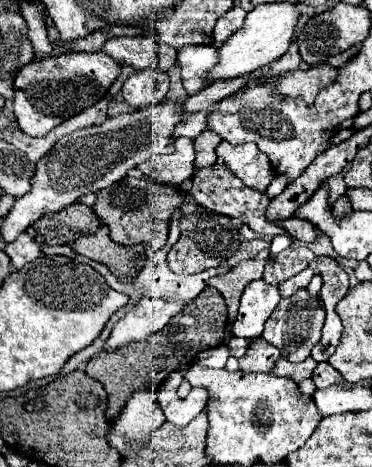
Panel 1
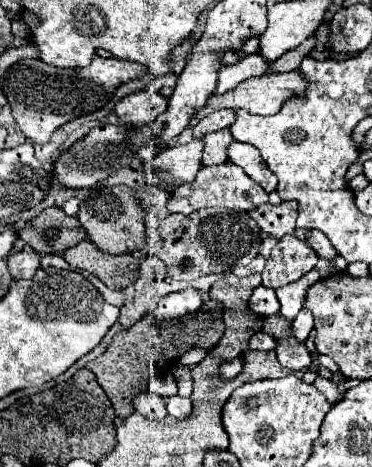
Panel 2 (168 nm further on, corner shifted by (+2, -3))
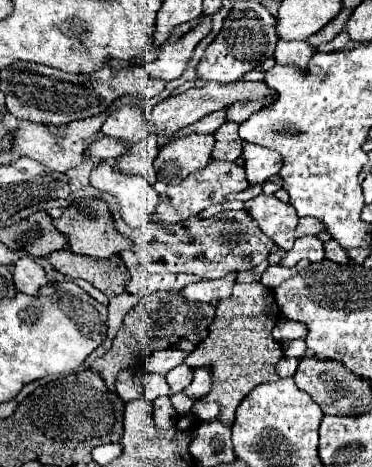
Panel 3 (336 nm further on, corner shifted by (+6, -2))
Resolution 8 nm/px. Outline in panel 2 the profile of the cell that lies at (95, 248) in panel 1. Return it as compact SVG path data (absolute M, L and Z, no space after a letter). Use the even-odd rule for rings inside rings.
M89 239L81 241L75 247L65 251L65 261L71 267L91 271L97 275L109 289L125 289L139 277L139 259L131 253L123 255L109 255L93 247Z

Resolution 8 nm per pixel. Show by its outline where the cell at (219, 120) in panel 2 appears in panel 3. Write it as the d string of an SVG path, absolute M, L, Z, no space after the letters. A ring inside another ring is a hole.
M277 94L273 98L265 98L265 100L255 100L255 102L235 102L233 106L227 108L227 120L233 120L233 122L245 122L253 112L269 106L273 100L277 98Z

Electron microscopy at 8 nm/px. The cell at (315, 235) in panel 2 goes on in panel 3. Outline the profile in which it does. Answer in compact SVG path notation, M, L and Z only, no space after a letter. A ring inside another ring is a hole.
M329 240L325 242L325 256L331 260L331 262L337 262L337 264L349 264L349 254L343 246L339 246L339 242L335 240Z

